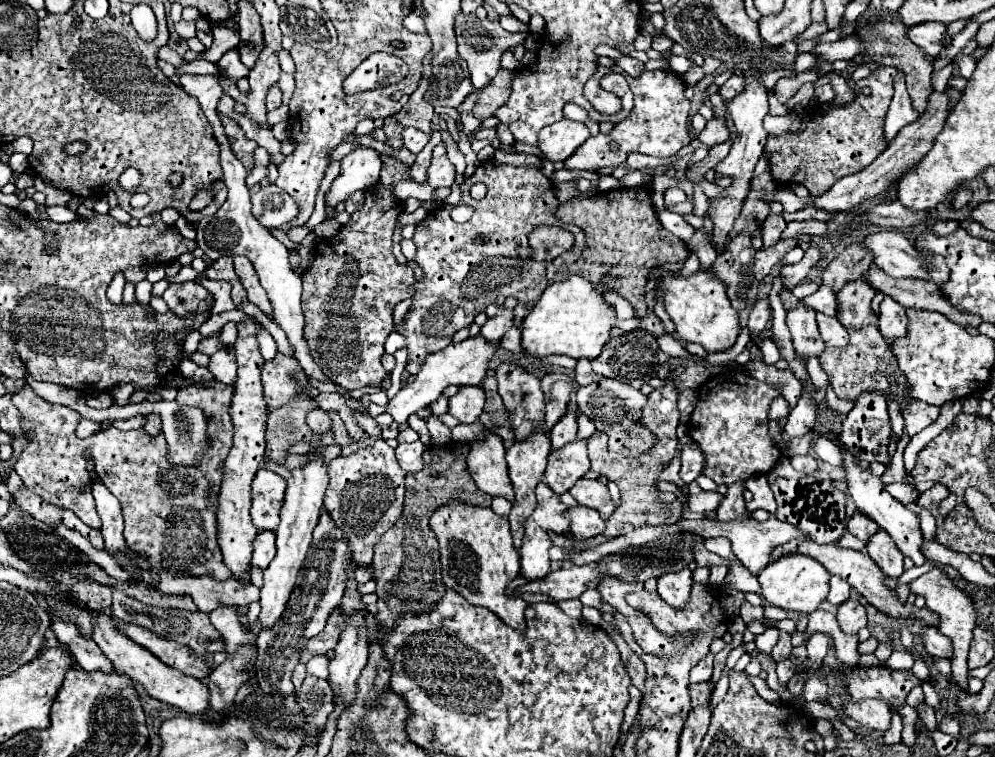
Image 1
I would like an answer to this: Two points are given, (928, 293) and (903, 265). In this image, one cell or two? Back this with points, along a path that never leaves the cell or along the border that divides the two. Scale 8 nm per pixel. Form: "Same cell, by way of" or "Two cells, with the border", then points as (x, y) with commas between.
Two cells, with the border (874, 264), (879, 267), (879, 270), (885, 271), (890, 277), (895, 277), (896, 279), (922, 279), (922, 281), (931, 281), (941, 286)

